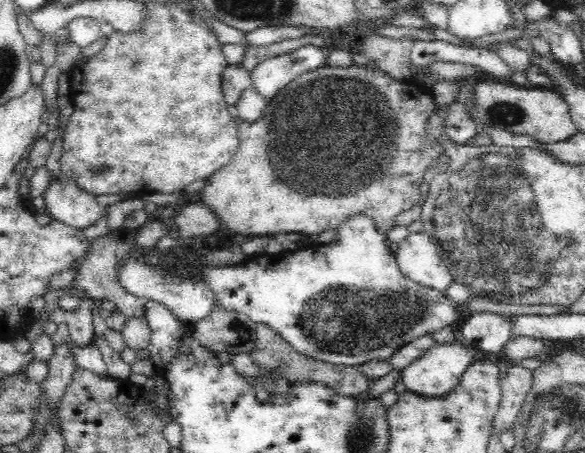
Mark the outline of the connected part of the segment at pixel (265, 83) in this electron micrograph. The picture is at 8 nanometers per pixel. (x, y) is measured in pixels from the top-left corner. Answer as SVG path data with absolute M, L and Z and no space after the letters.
M304 45L290 53L266 58L251 70L253 88L264 100L273 100L281 89L302 74L326 64L327 48Z

